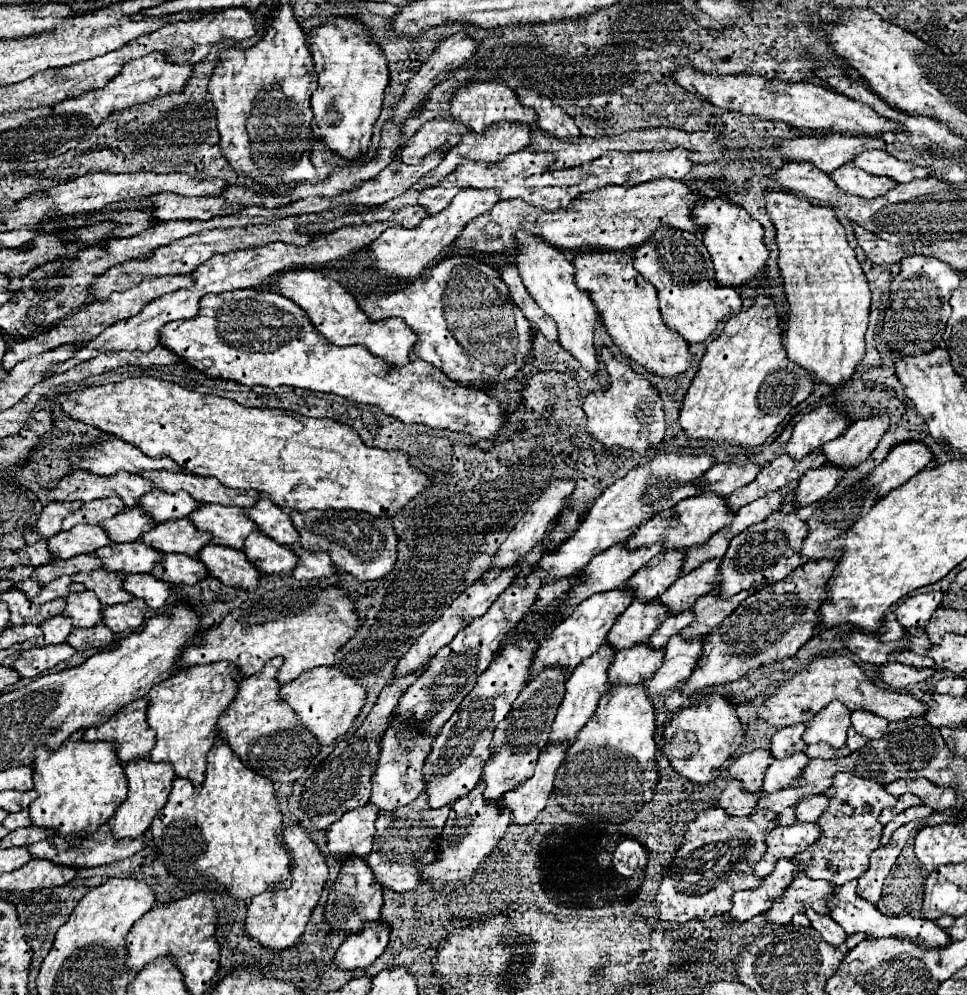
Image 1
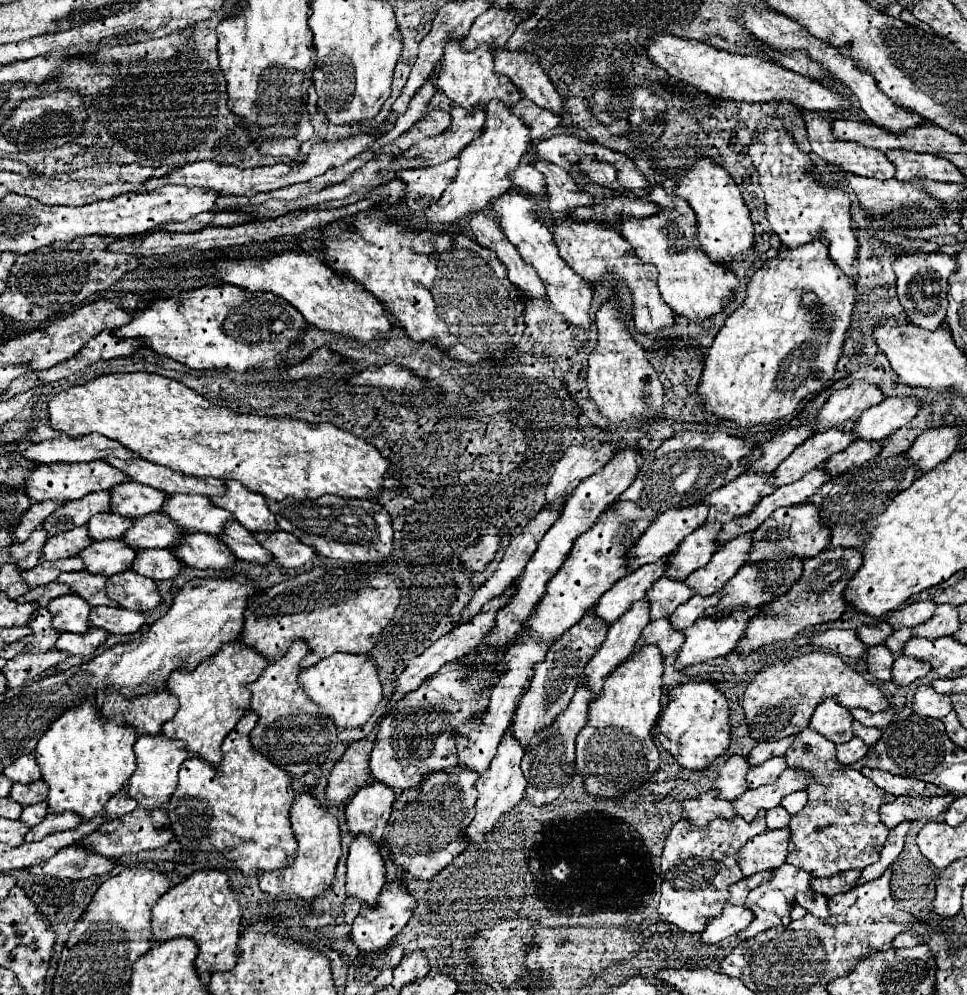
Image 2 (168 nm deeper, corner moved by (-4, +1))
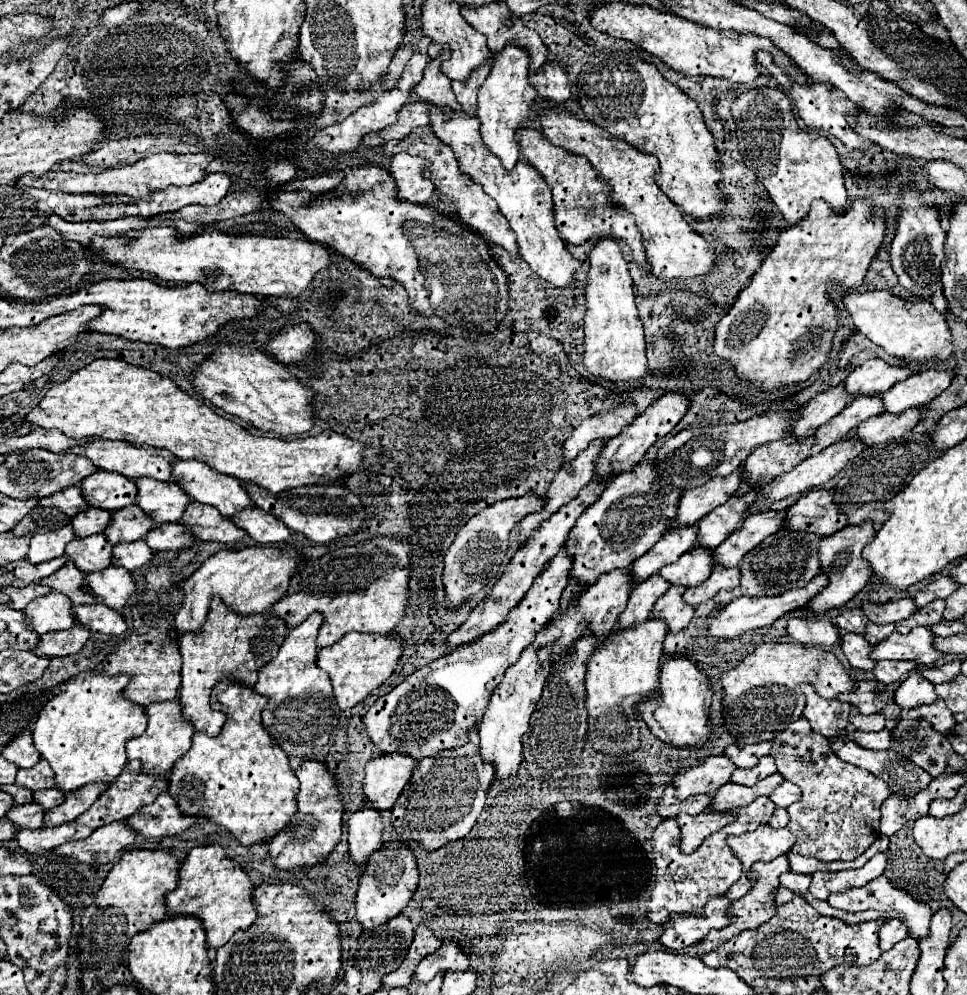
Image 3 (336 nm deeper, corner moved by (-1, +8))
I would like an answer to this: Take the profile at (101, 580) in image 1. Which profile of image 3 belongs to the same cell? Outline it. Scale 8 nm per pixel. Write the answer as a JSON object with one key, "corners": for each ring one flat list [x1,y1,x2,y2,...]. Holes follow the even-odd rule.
{"corners":[[67,562,55,574,51,574,49,578,43,578,41,584,51,586,53,590,69,596,73,604,93,604,93,602,97,602,97,598,85,588,85,574,73,562]]}

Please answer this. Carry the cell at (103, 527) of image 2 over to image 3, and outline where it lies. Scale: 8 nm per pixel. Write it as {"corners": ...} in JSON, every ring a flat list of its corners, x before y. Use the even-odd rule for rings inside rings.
{"corners":[[87,508,85,512,79,512,77,516,73,516,71,524,75,528,75,534,85,538,97,532,103,532,103,528,109,524,111,520,111,512,103,510,103,508]]}

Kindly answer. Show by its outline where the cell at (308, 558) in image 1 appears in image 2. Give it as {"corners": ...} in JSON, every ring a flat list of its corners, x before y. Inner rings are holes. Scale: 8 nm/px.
{"corners":[[256,531,256,541,282,565,298,569,314,557,314,549,284,531]]}

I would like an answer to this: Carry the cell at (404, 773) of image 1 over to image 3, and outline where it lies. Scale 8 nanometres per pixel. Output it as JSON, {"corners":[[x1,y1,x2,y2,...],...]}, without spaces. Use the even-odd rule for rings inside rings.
{"corners":[[559,550,559,554,539,572,523,600,509,610,503,624,415,670,389,694,377,698,365,714,365,726,371,742,381,754,401,752,421,762,427,756,437,756,437,752,467,744,469,728,481,722,489,696,501,682,505,670,519,660,521,652,533,642,533,636,537,636,537,632,559,610,559,598,569,582,569,570,571,560,565,550]]}

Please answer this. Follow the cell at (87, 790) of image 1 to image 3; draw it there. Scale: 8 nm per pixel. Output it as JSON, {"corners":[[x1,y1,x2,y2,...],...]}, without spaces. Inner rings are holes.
{"corners":[[81,672,65,682,65,686,43,706,33,728,33,744,37,752,51,764,55,772,55,788,75,792,89,782,111,784,123,770,125,740,139,736,147,726,145,710,127,702,121,690,129,676,107,676]]}

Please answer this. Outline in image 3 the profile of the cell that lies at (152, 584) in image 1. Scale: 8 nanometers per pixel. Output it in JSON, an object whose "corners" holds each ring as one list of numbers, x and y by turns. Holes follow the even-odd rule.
{"corners":[[109,566,101,572,91,572,85,576,85,582,91,592,101,598,103,604,115,610,121,610,127,600,137,592,133,574,121,566]]}

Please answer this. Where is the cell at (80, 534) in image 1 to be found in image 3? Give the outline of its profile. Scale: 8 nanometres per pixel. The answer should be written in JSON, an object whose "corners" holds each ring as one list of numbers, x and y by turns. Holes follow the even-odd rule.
{"corners":[[71,524,69,526,63,526,59,530,47,532,47,534,35,534,31,538,31,548,29,548,27,560,31,564,39,564,39,562,45,562,45,560,63,556,65,554,65,546,73,538,77,538,77,536,75,536]]}

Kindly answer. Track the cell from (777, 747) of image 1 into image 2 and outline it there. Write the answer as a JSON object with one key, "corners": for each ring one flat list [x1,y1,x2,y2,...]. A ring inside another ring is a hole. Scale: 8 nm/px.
{"corners":[[782,739,782,741,764,741,764,743,758,743,750,753,748,753,748,763,754,765,760,765,764,763,766,759,770,757,776,757,776,755,784,755,784,751,790,747,792,739]]}

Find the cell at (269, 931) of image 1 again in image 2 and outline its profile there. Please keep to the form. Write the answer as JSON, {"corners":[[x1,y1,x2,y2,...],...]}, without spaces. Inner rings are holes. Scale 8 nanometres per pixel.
{"corners":[[306,791,296,795,294,805,290,809,290,821,292,821,292,829,298,841,296,859,292,865,284,869,260,875,260,889,270,895,282,895,282,893,298,895,306,903,312,903,312,899,320,895,322,891,326,891,334,879,336,863,342,855,340,821,334,815,330,815,326,809,322,809,318,799]]}

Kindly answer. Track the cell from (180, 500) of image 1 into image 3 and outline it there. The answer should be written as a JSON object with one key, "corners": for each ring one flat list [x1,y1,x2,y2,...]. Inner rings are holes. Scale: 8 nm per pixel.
{"corners":[[97,470,89,478,85,478,81,482,81,488,89,506,109,512,121,510,133,504,133,500,137,498,137,486,133,480,105,470]]}

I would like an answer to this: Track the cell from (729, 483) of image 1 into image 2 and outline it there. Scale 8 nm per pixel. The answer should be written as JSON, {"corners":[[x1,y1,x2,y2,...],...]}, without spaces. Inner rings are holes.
{"corners":[[814,423,802,425,802,427,794,427,794,429,786,429,778,437,774,437,774,439,770,439,770,441,766,441,766,443,760,445,760,449,764,451,764,455,758,461,754,461,748,467,748,471,752,471,752,473,774,471,800,443,804,443,814,433,816,433]]}

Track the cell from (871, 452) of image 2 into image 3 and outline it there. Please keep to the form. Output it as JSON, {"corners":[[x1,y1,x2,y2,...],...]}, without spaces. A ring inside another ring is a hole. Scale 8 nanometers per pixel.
{"corners":[[921,406,909,408,899,416,891,414,879,414,869,420,865,420,861,426,857,426,855,440,861,440,865,446,877,446,895,438,901,438,905,432,909,432,919,420,921,420]]}

